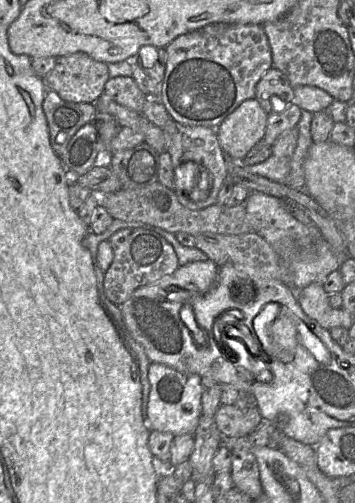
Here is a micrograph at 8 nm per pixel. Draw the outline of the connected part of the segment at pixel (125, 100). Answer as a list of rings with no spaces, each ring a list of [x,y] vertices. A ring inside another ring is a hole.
[[[126,76],[109,78],[105,84],[104,93],[119,105],[138,113],[142,113],[147,100],[147,96],[139,89],[134,79]]]

